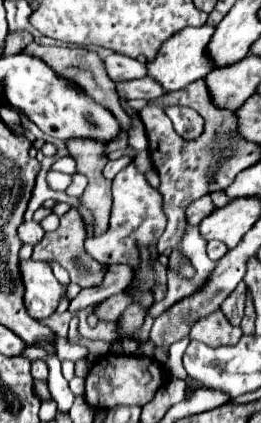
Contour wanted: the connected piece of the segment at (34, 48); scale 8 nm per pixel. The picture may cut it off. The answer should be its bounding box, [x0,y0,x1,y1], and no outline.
[24,42,134,131]

